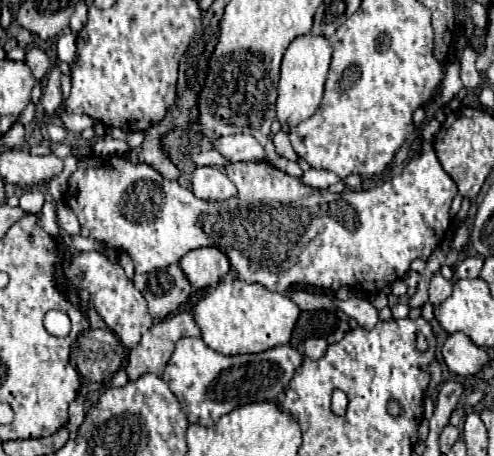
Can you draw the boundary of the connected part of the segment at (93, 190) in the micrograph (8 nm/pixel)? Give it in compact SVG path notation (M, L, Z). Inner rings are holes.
M427 151L421 153L419 157L413 157L405 163L403 171L399 175L393 175L389 181L383 181L381 185L369 189L369 191L343 191L343 193L329 193L329 191L319 191L313 189L309 185L305 185L301 179L291 177L287 173L283 173L281 169L273 167L267 161L255 161L255 163L229 163L226 174L233 181L237 188L237 195L225 201L203 201L197 199L193 195L191 189L181 187L177 181L167 181L161 173L157 173L153 167L145 165L145 163L131 163L129 159L123 157L85 157L79 161L79 169L71 175L69 179L69 189L65 193L65 203L73 209L73 213L77 215L81 227L87 227L91 231L91 237L101 241L107 249L117 249L123 251L131 257L133 265L135 265L135 273L149 273L155 269L163 269L167 265L177 263L185 253L189 253L191 249L199 249L199 247L211 247L215 245L217 249L223 249L223 253L227 253L227 259L231 263L231 269L237 271L241 281L247 283L261 283L263 287L271 289L271 291L287 291L291 285L313 285L313 287L323 287L323 289L331 289L337 291L341 287L355 287L359 291L367 291L367 293L377 293L385 287L389 287L393 281L397 279L405 279L407 271L409 271L409 263L413 259L423 259L427 261L429 255L433 253L433 249L441 243L445 231L449 229L451 223L451 215L449 215L449 207L453 197L457 195L457 185L453 183L453 179L443 171L435 151Z

